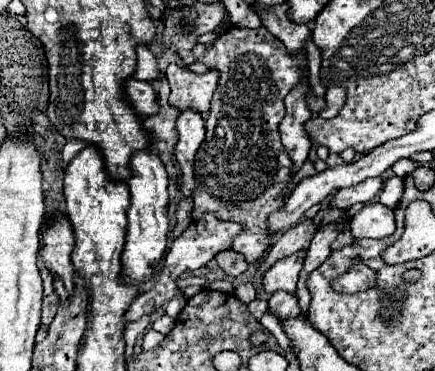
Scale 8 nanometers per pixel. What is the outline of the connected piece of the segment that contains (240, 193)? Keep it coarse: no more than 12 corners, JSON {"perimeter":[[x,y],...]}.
{"perimeter":[[228,27],[196,59],[220,71],[194,211],[242,225],[254,265],[274,243],[292,161],[284,97],[308,57]]}

